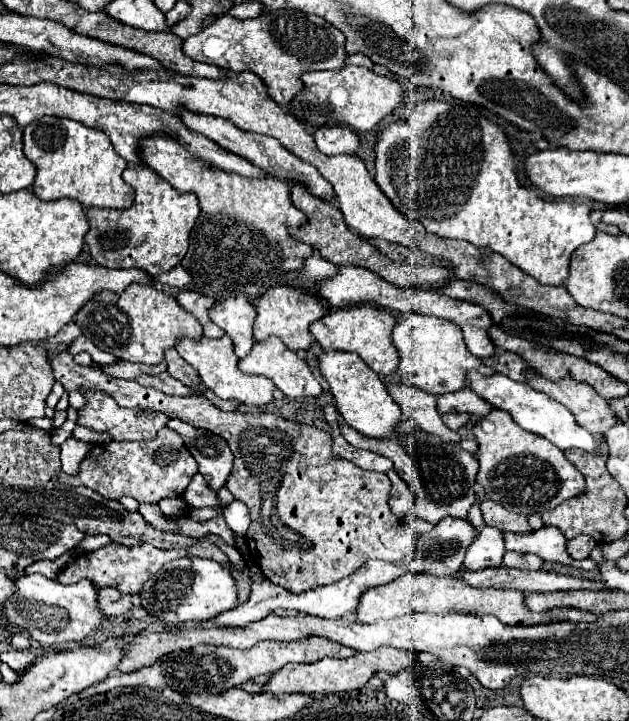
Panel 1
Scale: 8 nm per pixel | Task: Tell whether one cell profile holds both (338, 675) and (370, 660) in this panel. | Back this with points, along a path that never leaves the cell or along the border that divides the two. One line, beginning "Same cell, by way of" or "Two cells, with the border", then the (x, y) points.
Same cell, by way of (356, 672)

